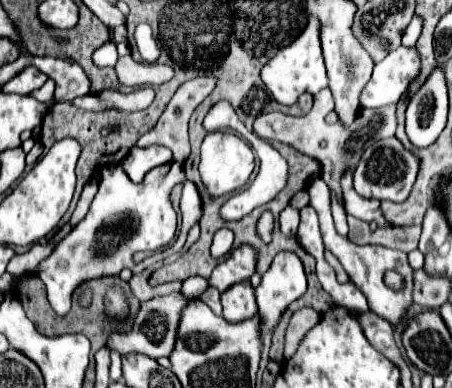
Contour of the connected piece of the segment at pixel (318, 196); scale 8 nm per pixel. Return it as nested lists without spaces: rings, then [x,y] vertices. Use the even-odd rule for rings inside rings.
[[[314,178],[312,184],[308,186],[308,192],[310,192],[310,206],[316,210],[318,220],[320,220],[320,234],[322,234],[322,240],[324,240],[324,248],[330,250],[340,260],[340,264],[348,272],[350,280],[356,286],[360,286],[360,290],[368,298],[368,304],[372,306],[372,312],[376,312],[378,316],[386,318],[390,324],[402,322],[404,312],[412,304],[412,268],[408,264],[406,252],[390,250],[390,248],[376,246],[376,244],[368,244],[368,246],[352,244],[348,238],[340,236],[336,232],[336,228],[334,228],[334,220],[332,220],[332,212],[330,212],[330,190],[328,190],[328,186],[320,178]],[[388,270],[394,270],[394,272],[398,272],[404,278],[404,286],[400,290],[392,290],[392,288],[388,288],[384,284],[384,274]]]

